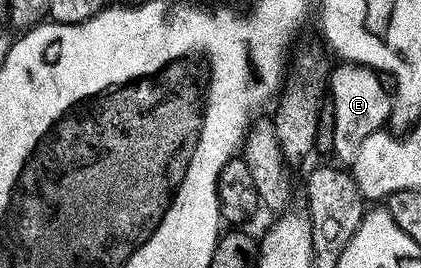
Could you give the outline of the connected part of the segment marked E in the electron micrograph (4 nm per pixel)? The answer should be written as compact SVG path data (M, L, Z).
M347 62L330 72L330 104L332 100L332 148L340 162L350 162L358 154L358 146L371 132L379 132L389 123L394 107L389 89L385 88L381 73L365 64Z

